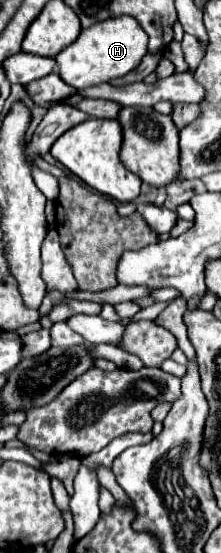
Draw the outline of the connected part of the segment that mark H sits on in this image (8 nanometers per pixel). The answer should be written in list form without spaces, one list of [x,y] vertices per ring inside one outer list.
[[[132,16],[104,20],[100,24],[82,30],[76,42],[72,42],[64,52],[56,56],[58,74],[68,86],[76,90],[110,82],[112,78],[120,78],[130,70],[134,70],[144,58],[146,46],[148,46],[148,34],[138,26],[138,22]]]

